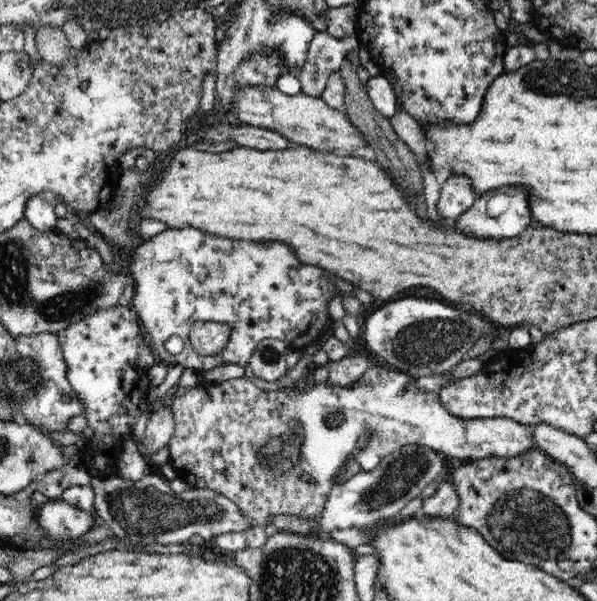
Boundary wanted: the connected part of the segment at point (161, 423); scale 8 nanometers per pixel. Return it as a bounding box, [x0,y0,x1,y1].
[143,405,174,456]

